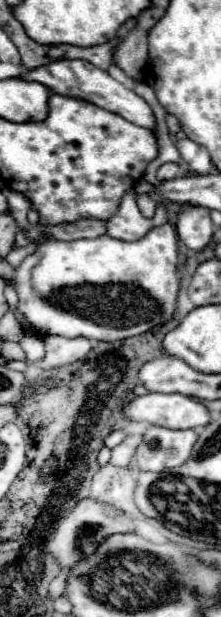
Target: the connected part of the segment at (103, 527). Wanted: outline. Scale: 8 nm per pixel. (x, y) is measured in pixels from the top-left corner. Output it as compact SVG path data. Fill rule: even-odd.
M86 497L82 501L78 501L78 505L74 505L74 509L70 513L66 513L64 517L60 517L56 531L52 533L50 539L46 539L46 551L56 559L56 563L60 565L60 575L50 583L50 597L56 599L64 593L66 589L66 577L70 575L70 569L74 569L74 565L78 565L78 561L84 561L86 557L94 555L100 547L100 543L114 533L136 533L134 521L120 511L118 515L110 515L110 505L92 497Z

